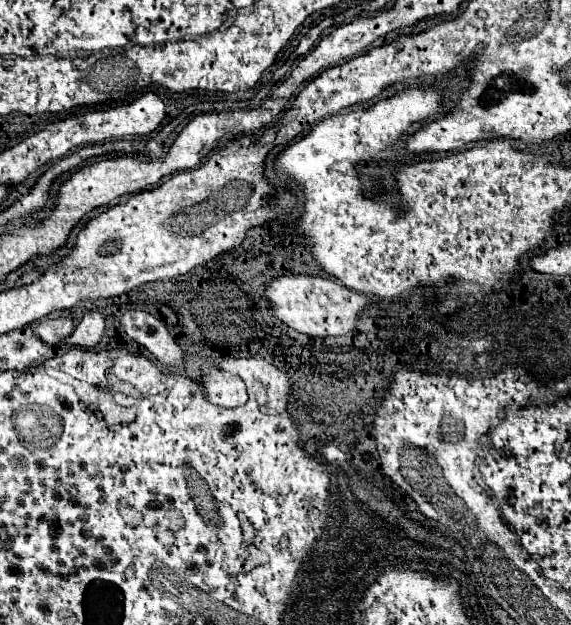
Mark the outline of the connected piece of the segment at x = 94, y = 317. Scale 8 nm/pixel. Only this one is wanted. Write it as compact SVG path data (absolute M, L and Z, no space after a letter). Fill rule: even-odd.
M86 310L82 314L80 324L70 334L68 344L82 346L82 348L94 348L104 334L104 314L98 310Z

